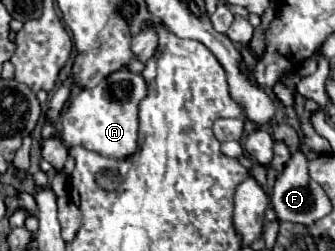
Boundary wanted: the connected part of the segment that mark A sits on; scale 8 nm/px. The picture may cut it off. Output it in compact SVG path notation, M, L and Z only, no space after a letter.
M128 70L110 74L92 90L80 90L60 116L60 138L64 146L84 146L110 158L130 156L136 150L138 138L138 104L146 94L144 78Z

